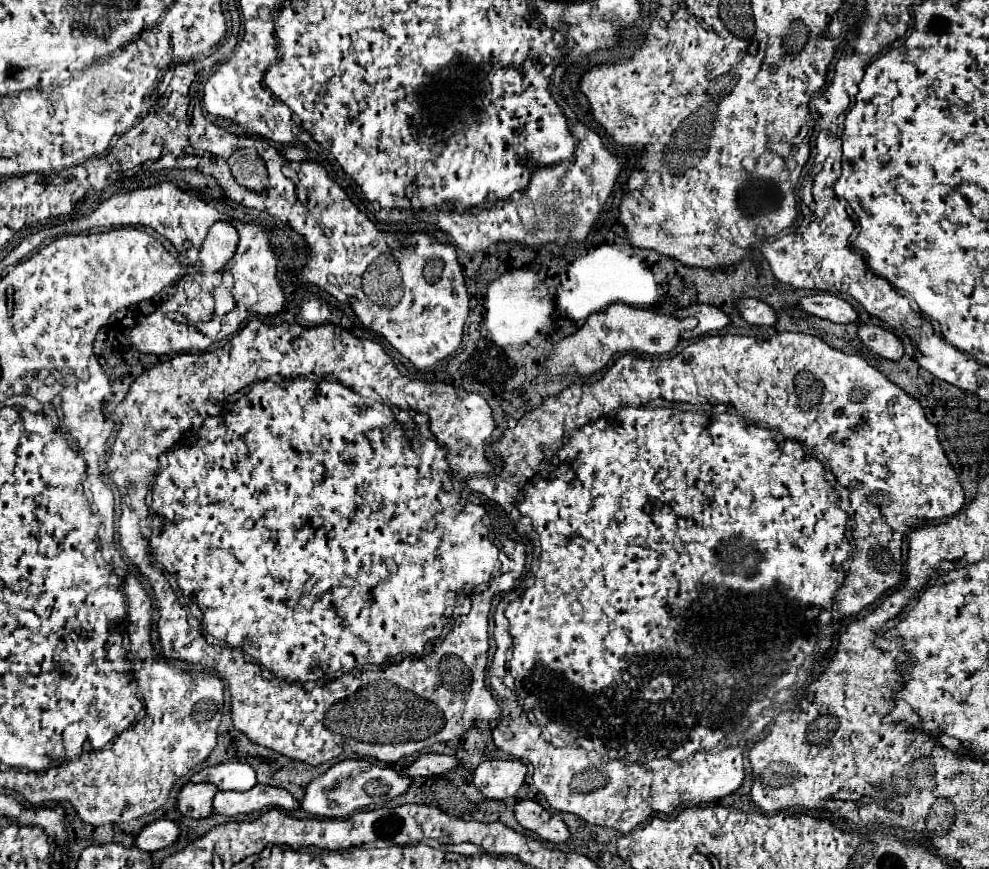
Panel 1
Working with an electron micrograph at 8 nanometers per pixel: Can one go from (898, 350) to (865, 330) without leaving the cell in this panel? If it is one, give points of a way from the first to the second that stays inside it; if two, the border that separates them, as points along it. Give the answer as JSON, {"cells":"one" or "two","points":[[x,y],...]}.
{"cells":"one","points":[[878,331]]}

